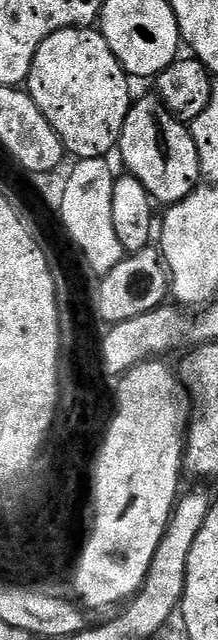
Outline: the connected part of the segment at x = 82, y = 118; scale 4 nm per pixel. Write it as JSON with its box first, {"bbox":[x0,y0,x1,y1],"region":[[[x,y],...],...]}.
{"bbox":[25,27,133,161],"region":[[[94,27],[66,28],[41,42],[25,88],[63,140],[66,151],[81,161],[102,160],[118,149],[123,123],[133,103],[130,83],[102,32]]]}

